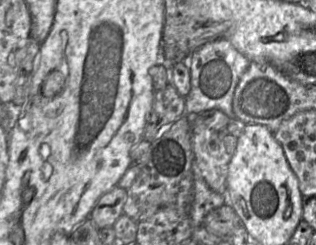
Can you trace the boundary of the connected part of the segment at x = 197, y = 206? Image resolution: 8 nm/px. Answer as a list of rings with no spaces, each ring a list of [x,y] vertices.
[[[193,162],[193,190],[194,198],[189,216],[194,227],[203,225],[204,218],[213,209],[226,203],[226,192],[221,194],[212,190],[204,180],[198,165]]]

